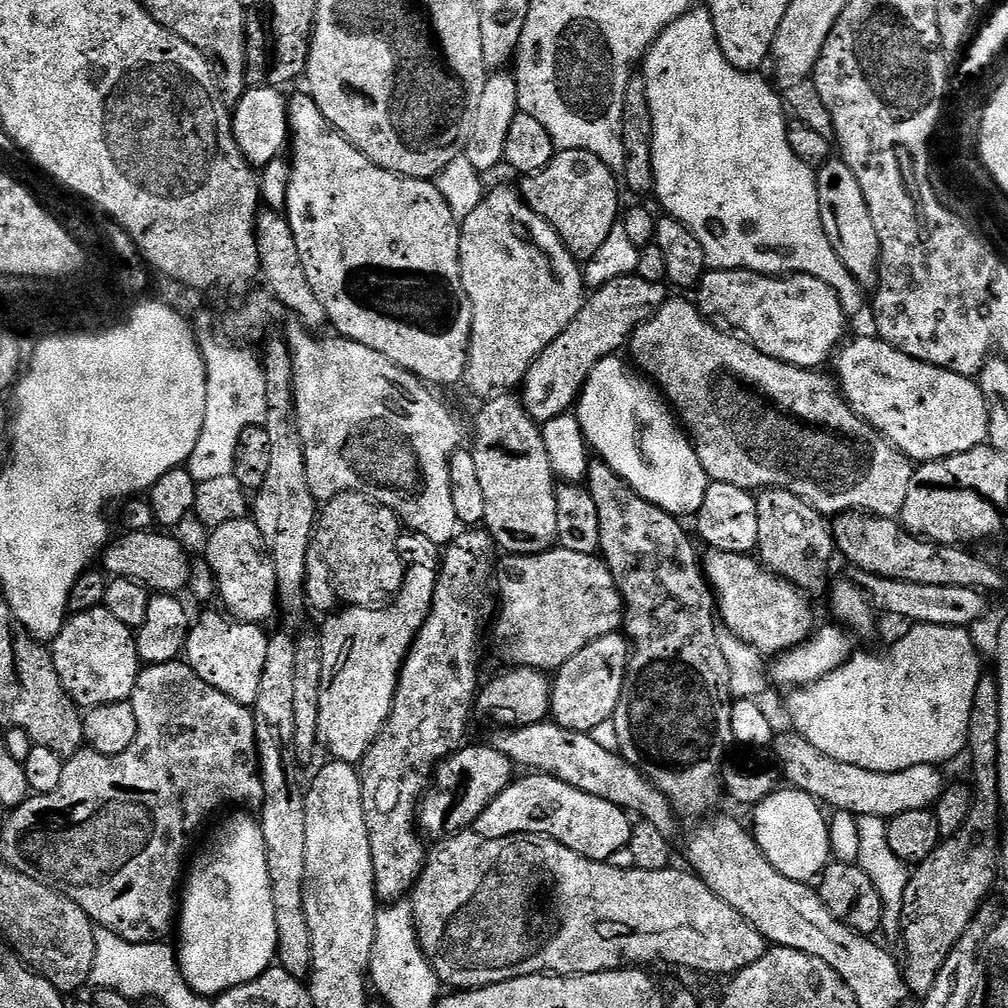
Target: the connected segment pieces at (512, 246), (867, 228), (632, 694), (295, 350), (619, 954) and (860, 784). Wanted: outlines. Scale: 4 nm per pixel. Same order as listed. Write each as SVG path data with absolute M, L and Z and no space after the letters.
M515 187L496 188L493 192L491 189L485 195L484 200L478 202L478 207L472 211L470 218L466 218L460 224L460 269L462 270L462 286L466 286L466 294L472 303L472 337L468 347L466 385L468 384L469 390L474 395L480 396L479 398L491 398L511 393L523 385L526 374L538 358L538 354L542 354L542 350L546 350L546 346L550 346L550 342L554 342L554 338L558 338L558 334L562 334L562 330L566 330L566 326L570 326L570 322L576 317L580 307L584 305L586 299L585 273L576 257L572 255L572 252L562 242L562 238L554 230L554 226L550 226L550 222L546 222L546 218L534 214L534 210L530 210L530 206L522 199Z
M833 158L820 165L816 172L818 186L818 214L822 218L822 226L830 238L830 246L834 246L834 254L842 258L842 264L861 288L872 290L877 287L880 278L880 242L870 218L870 207L858 178L850 166L839 158Z
M596 458L589 463L588 466L588 475L586 477L586 487L590 495L594 498L594 506L598 506L598 526L600 527L600 551L599 555L602 557L605 564L608 565L608 569L612 574L614 574L614 580L616 585L618 586L618 590L620 591L620 597L624 599L624 623L622 625L623 631L626 633L627 639L630 641L630 655L628 657L628 673L626 674L626 678L624 679L624 689L622 690L622 694L620 695L620 701L618 702L618 706L616 707L616 715L612 717L612 725L614 726L614 730L618 734L618 751L621 756L623 756L626 762L630 762L630 766L634 766L642 773L647 780L651 781L653 785L667 799L671 802L673 809L680 815L686 814L688 816L700 816L696 818L702 818L706 815L709 815L714 809L712 809L720 800L722 800L722 769L724 767L724 762L726 757L729 755L728 747L733 747L734 741L732 738L732 706L734 703L734 697L732 695L732 691L730 690L730 666L726 662L726 654L722 654L722 646L720 645L722 636L721 633L716 633L716 624L718 628L718 616L714 611L714 593L702 571L701 565L698 563L698 556L696 560L696 548L692 545L693 537L689 535L687 536L684 533L684 528L679 519L677 517L672 516L666 510L659 508L657 505L651 504L651 502L643 500L642 497L636 493L631 486L627 483L627 481L623 480L614 470L611 469L611 466L604 463L601 459Z
M295 326L288 332L286 343L292 355L292 386L294 389L294 407L296 409L296 424L300 427L302 446L306 454L306 482L310 482L310 490L317 501L327 502L344 492L361 492L382 506L396 512L401 521L405 520L420 536L425 536L432 544L447 546L462 530L458 514L454 514L454 498L450 482L450 460L461 447L460 424L452 417L452 412L435 396L433 389L420 380L413 372L408 372L402 366L390 362L386 354L378 354L378 350L370 350L370 346L362 346L362 342L347 340L339 334L331 334L325 340L319 340L319 335L313 334L303 326Z
M465 830L457 832L453 835L443 837L439 841L440 844L435 849L429 851L428 862L424 866L424 873L420 875L420 880L410 893L410 905L415 912L415 926L417 938L420 940L421 950L425 952L428 959L432 963L432 968L436 972L437 978L441 985L447 986L452 990L471 990L474 988L485 988L491 984L498 982L506 982L514 978L522 978L523 976L585 976L586 974L598 974L599 972L613 972L619 968L630 968L633 966L652 966L655 960L665 960L668 964L677 964L680 968L693 968L696 972L705 972L708 976L724 976L723 978L731 978L737 972L746 970L746 966L754 966L754 962L758 962L758 958L762 958L764 953L768 951L770 945L764 939L764 935L758 930L754 930L754 926L750 926L750 922L746 922L746 918L742 918L742 914L738 914L738 910L734 910L734 906L730 906L730 902L722 902L722 898L718 898L718 894L714 894L714 890L710 890L710 886L706 886L706 882L702 882L700 877L691 870L685 870L683 867L669 866L662 870L642 870L635 867L630 870L618 870L615 866L610 866L602 860L591 860L590 858L582 858L574 850L570 850L566 846L562 846L562 842L552 840L548 836L539 836L538 834L518 834L517 836L507 836L506 838L482 838L482 834L478 834L474 830Z
M795 730L777 735L775 748L774 756L783 779L787 783L789 780L795 791L813 796L829 809L849 812L852 818L864 815L891 818L906 814L906 810L931 809L946 787L946 779L940 773L943 771L935 764L919 764L897 772L866 770L862 766L850 766L850 762L838 762L838 758L830 758L830 754L822 754L818 746L806 742L806 738Z

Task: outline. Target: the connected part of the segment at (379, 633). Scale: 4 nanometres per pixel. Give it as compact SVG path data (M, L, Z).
M416 564L404 573L404 584L395 593L393 604L375 608L345 607L327 617L324 628L319 629L322 642L322 690L318 698L318 730L320 740L332 751L331 755L347 764L359 765L373 742L380 737L384 723L394 702L400 671L412 642L422 630L434 602L437 569L428 564Z

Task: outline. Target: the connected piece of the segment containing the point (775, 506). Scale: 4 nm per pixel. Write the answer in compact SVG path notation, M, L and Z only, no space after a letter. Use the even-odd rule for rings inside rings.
M765 488L756 496L758 506L758 559L771 571L791 580L809 597L817 598L829 591L828 567L832 564L832 552L837 551L832 539L829 521L814 506L810 506L798 494L785 488Z

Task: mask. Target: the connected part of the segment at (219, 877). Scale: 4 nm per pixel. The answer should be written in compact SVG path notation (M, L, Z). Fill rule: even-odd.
M236 810L232 817L221 826L212 840L212 845L197 858L191 861L186 872L186 883L182 888L182 899L178 904L178 936L180 932L180 944L178 943L178 959L180 969L186 978L186 982L199 996L215 998L234 986L242 986L246 982L254 982L268 968L273 967L276 960L276 947L278 946L278 922L274 922L274 894L270 890L270 870L268 869L268 855L266 854L266 842L260 829L259 819L255 815L247 816L247 811Z

